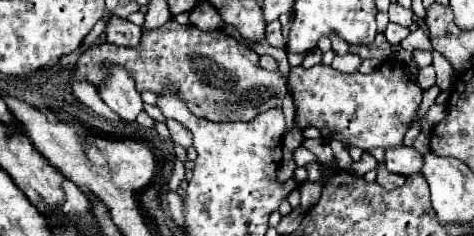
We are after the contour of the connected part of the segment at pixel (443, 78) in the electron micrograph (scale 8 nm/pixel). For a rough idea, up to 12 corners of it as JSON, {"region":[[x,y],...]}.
{"region":[[432,51],[436,85],[451,88],[455,70],[439,52]]}

